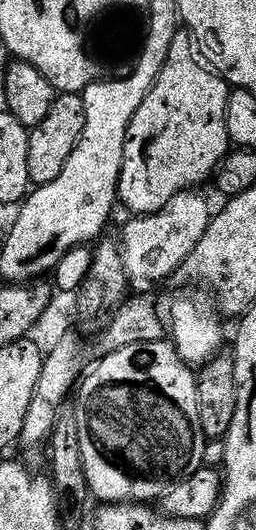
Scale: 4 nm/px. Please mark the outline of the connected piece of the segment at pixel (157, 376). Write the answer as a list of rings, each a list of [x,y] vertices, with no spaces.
[[[164,338],[130,342],[99,358],[101,360],[89,370],[88,377],[86,372],[74,392],[78,450],[82,450],[89,493],[97,496],[100,502],[159,501],[162,495],[160,480],[184,480],[205,463],[206,437],[198,422],[196,372],[176,353],[176,345]]]

